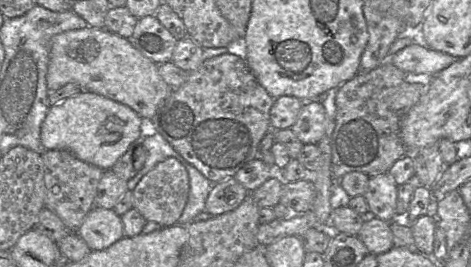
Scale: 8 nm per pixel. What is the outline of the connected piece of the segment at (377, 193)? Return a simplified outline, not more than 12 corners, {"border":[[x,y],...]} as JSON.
{"border":[[388,172],[369,178],[370,216],[396,216],[397,187]]}

